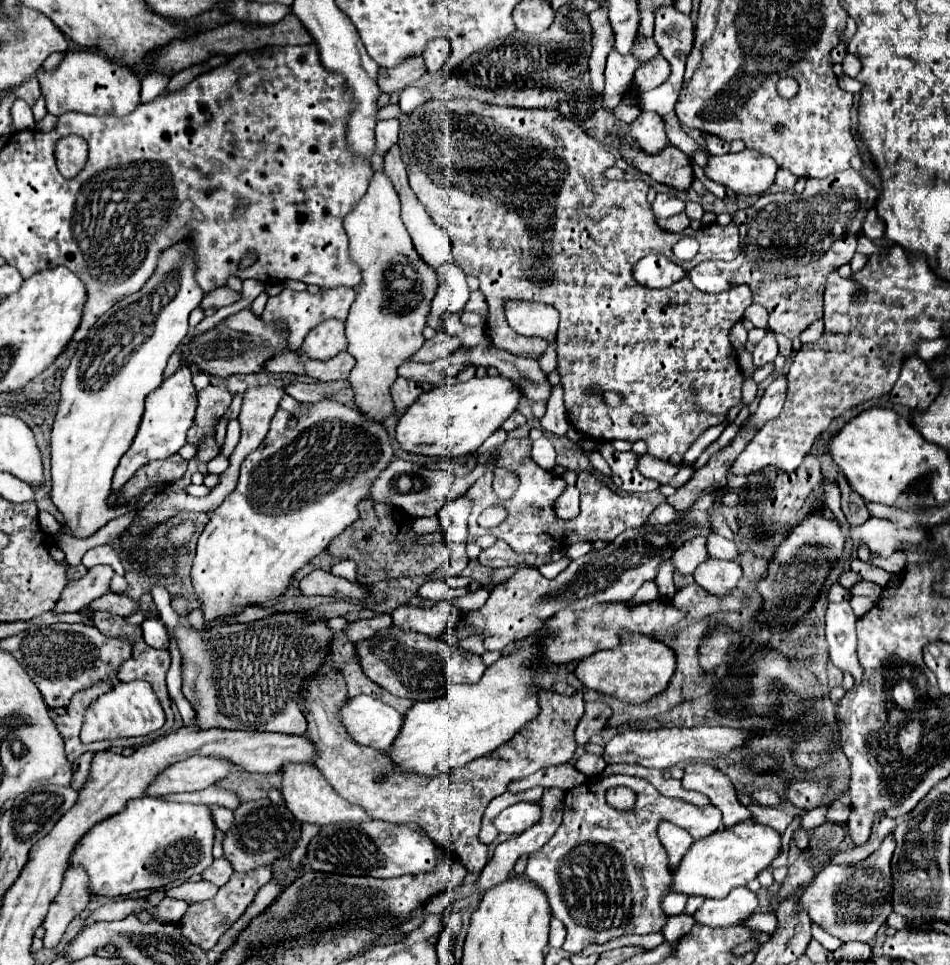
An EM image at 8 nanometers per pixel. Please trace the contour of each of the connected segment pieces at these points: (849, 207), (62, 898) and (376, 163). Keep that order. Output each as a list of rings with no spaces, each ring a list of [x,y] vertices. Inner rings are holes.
[[[855,169],[841,171],[825,179],[807,179],[805,191],[763,193],[753,205],[733,215],[733,223],[741,235],[741,253],[735,261],[703,261],[689,271],[689,281],[703,293],[721,293],[725,283],[745,283],[753,293],[753,301],[769,311],[767,329],[787,337],[801,335],[813,321],[823,317],[823,283],[825,275],[849,263],[855,255],[857,237],[869,207],[875,205],[877,191]]]
[[[81,865],[69,867],[65,873],[61,893],[53,899],[49,913],[43,921],[43,927],[47,931],[43,937],[43,945],[47,949],[57,947],[67,925],[89,905],[91,895],[93,893],[89,891],[89,877],[87,877],[85,867]]]
[[[389,119],[389,121],[379,121],[375,127],[375,139],[377,139],[377,155],[373,157],[373,167],[383,169],[383,155],[393,141],[397,141],[399,133],[399,119]]]

